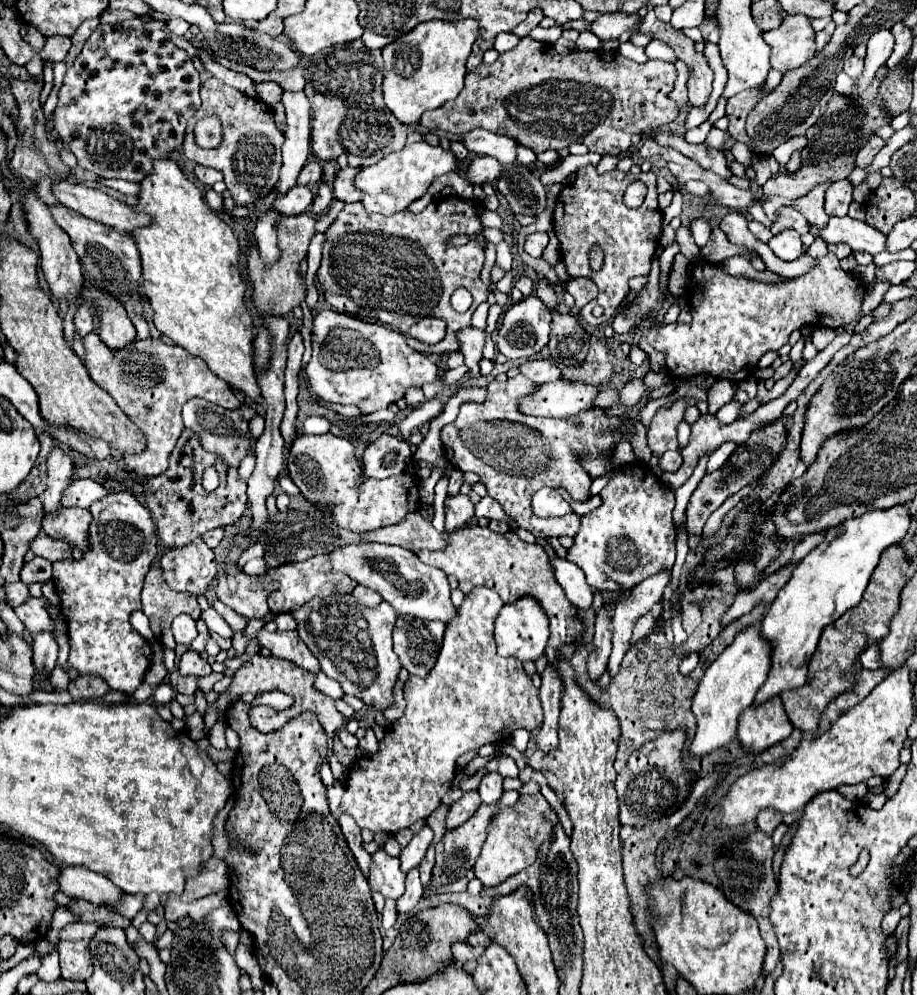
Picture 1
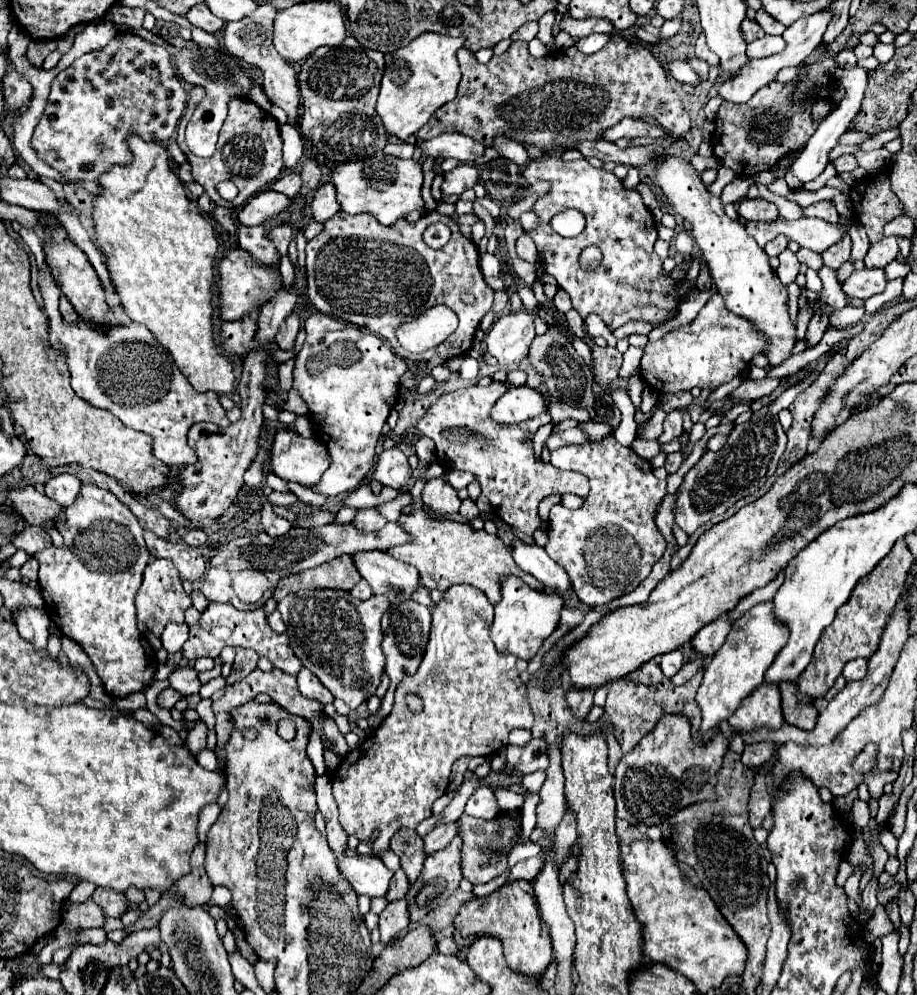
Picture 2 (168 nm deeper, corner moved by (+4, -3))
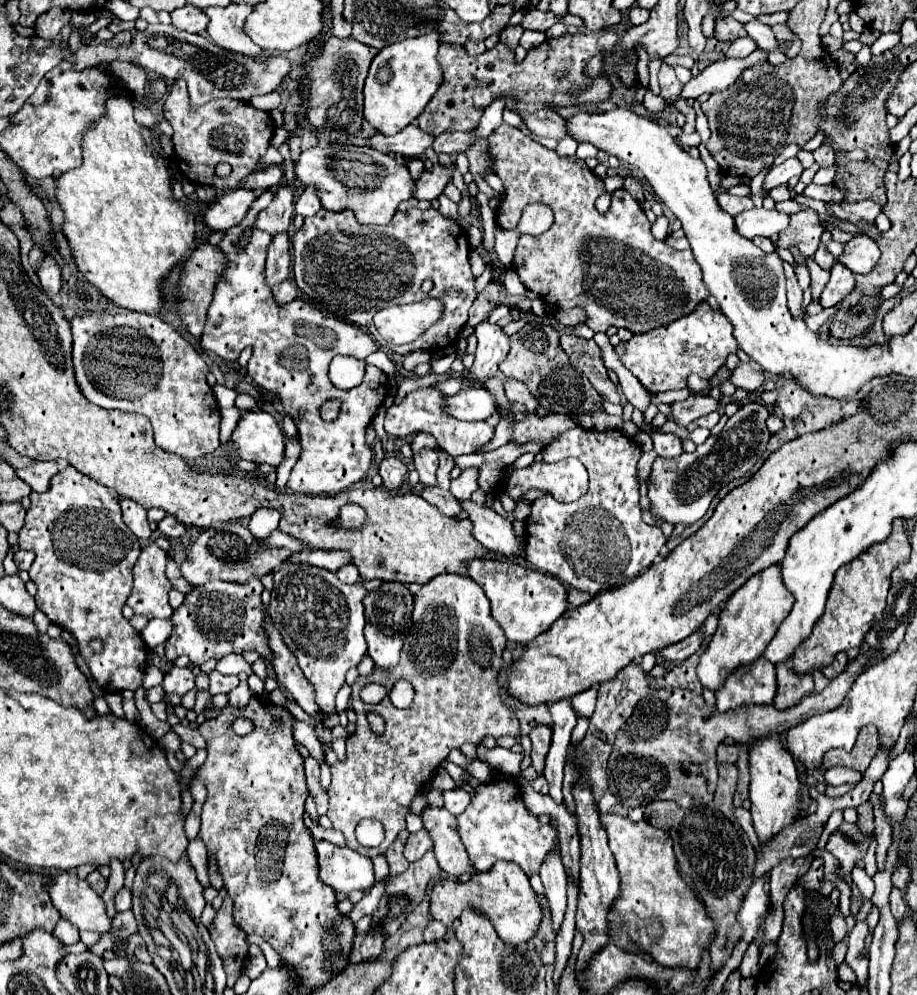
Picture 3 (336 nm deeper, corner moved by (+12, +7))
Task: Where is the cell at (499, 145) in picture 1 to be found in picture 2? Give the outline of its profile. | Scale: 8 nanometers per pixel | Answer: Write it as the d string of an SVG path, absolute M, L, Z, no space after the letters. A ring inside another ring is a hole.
M444 133L440 137L434 137L430 141L422 141L418 143L418 147L422 149L424 155L432 155L432 157L454 157L462 163L474 163L476 159L480 159L484 155L486 145L462 135L462 133Z

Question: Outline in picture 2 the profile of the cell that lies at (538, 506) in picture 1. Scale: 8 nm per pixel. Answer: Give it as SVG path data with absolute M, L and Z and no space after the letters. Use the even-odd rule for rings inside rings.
M612 435L596 443L566 445L554 449L550 453L550 463L554 467L566 467L586 475L590 479L590 493L586 503L576 511L566 509L562 503L550 509L550 541L546 545L546 551L558 565L568 571L574 593L590 607L602 607L608 601L636 589L636 585L640 585L648 577L652 565L664 555L666 539L656 527L654 513L666 497L666 481L656 479L650 461L638 457L630 447L622 447Z

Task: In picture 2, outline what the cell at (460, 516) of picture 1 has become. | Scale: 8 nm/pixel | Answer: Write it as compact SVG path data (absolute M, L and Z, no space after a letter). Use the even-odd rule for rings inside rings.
M444 477L432 479L424 485L422 491L422 501L426 505L428 511L432 511L434 515L454 515L460 509L460 499L456 495L456 491L448 485L448 481Z

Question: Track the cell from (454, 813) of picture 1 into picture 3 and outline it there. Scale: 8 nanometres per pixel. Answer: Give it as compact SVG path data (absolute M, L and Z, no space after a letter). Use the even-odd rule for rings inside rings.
M420 829L418 833L408 837L408 843L404 847L404 857L408 863L418 861L420 855L424 855L424 851L432 849L432 839L428 839L428 833L424 829Z

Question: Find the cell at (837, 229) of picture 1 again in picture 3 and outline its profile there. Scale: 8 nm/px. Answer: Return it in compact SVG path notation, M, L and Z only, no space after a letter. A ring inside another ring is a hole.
M750 209L744 211L740 215L734 217L734 227L736 231L746 237L746 239L754 239L754 237L772 237L778 235L780 231L784 231L784 227L788 227L790 217L786 213L780 213L776 209Z

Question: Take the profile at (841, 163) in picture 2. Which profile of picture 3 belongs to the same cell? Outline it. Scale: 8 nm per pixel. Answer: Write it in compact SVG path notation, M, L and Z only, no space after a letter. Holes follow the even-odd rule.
M820 145L816 151L814 151L814 159L820 167L832 167L834 165L834 151L830 145Z

